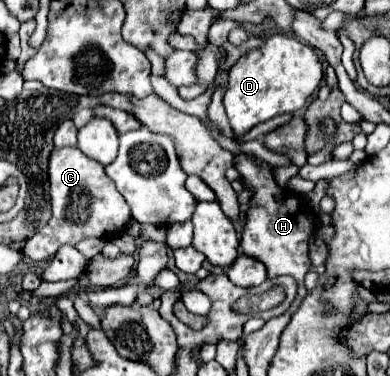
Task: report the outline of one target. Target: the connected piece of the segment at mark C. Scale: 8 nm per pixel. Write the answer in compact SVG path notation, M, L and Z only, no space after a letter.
M55 148L51 152L49 196L53 208L51 220L33 238L29 238L23 248L23 254L33 262L51 260L63 244L75 246L85 238L107 238L123 232L131 220L129 204L117 192L115 182L105 174L105 168L87 158L79 148Z

